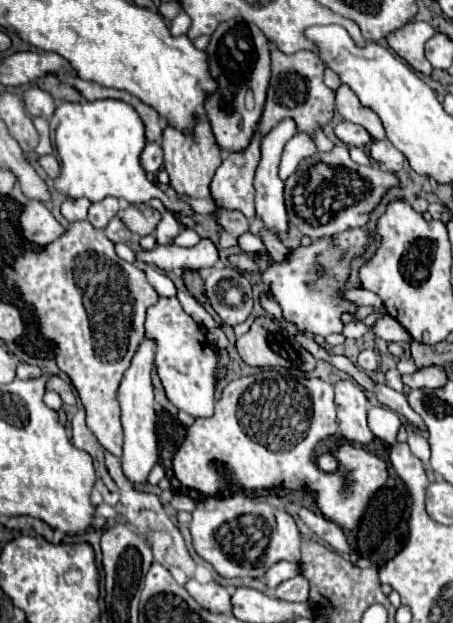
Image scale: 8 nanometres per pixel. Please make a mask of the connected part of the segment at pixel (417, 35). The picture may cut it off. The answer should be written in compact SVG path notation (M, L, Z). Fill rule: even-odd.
M410 22L404 28L392 32L386 40L390 48L400 54L412 68L422 74L430 74L432 66L424 56L424 44L434 34L434 28L426 22Z

